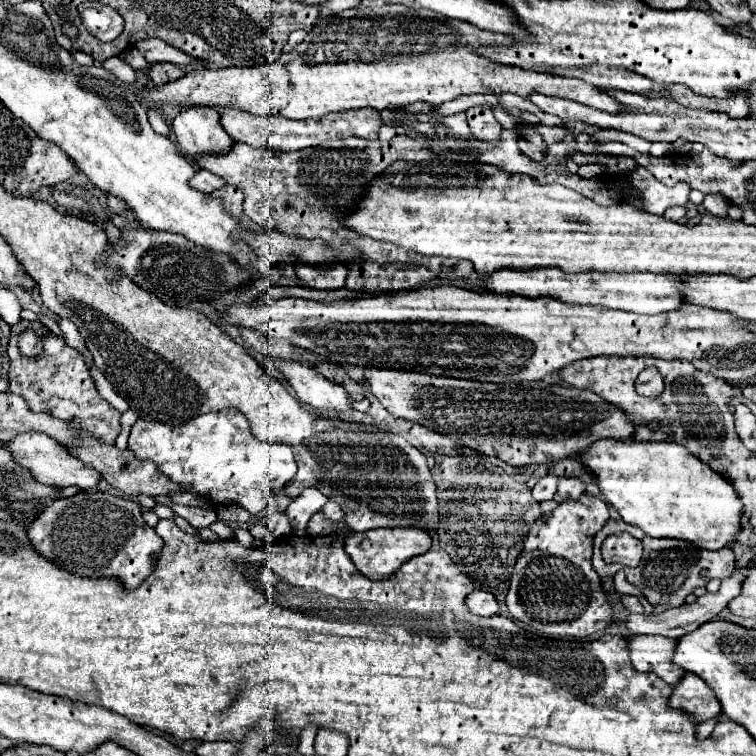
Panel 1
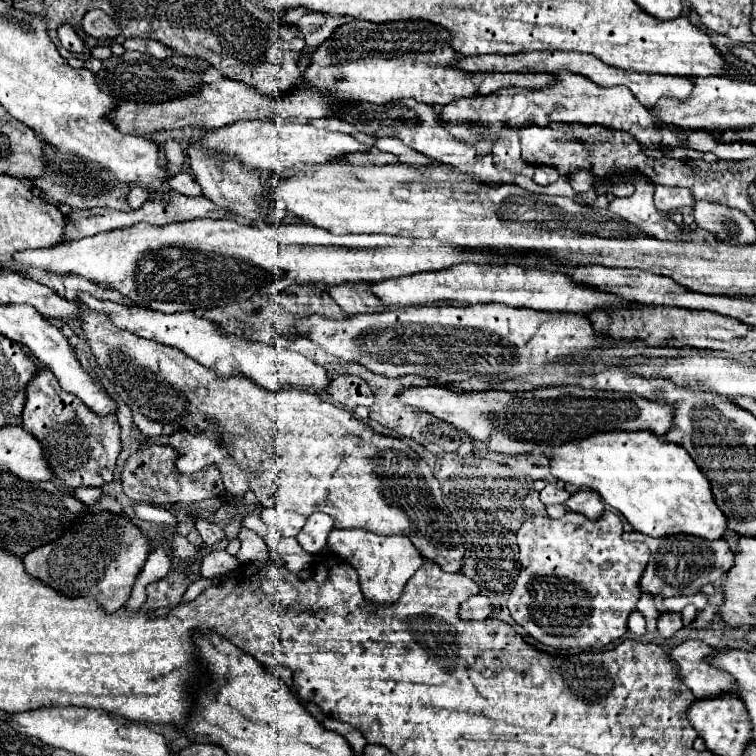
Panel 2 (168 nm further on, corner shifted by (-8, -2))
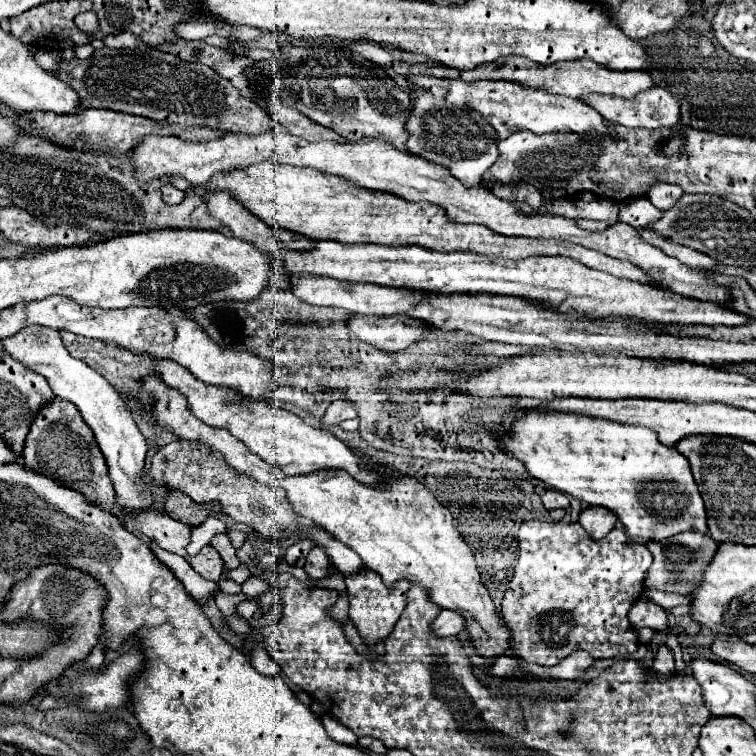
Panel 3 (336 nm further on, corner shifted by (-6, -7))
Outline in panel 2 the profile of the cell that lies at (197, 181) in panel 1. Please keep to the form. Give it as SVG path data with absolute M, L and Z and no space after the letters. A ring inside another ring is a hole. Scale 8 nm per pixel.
M180 173L180 175L174 175L170 181L168 181L168 187L180 195L190 195L190 197L198 197L200 195L200 187L198 183L194 181L194 177L190 173Z

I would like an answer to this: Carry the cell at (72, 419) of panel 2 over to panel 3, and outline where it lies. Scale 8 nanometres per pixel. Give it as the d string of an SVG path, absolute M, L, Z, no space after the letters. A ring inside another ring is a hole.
M54 398L44 408L40 408L26 436L22 452L24 466L80 492L92 504L98 504L104 510L112 510L116 492L108 476L108 464L96 444L94 432L88 428L88 424L84 424L80 412L68 410L68 406L70 404L66 400Z

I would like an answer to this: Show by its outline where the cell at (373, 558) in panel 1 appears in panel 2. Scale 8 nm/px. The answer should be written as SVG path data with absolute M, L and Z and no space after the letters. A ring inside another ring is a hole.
M334 529L328 537L328 547L356 569L360 577L362 595L374 605L392 605L402 595L406 581L424 565L422 555L414 551L414 545L404 535L374 535L358 529Z

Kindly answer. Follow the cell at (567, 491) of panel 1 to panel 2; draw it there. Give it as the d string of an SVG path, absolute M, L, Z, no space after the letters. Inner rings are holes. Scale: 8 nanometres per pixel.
M586 489L574 493L574 495L566 501L566 505L568 505L570 511L580 513L580 515L586 515L588 519L598 519L598 517L602 517L604 511L606 511L600 495L594 495L594 491L586 491Z

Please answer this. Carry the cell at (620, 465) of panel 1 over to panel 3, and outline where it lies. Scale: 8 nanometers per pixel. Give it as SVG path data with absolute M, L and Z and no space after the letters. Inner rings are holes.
M530 412L516 424L500 428L498 434L508 438L506 450L524 462L534 478L590 506L612 510L630 538L650 542L680 532L708 534L704 502L688 460L676 448L660 444L650 428L562 412ZM644 504L652 504L652 508L648 510Z

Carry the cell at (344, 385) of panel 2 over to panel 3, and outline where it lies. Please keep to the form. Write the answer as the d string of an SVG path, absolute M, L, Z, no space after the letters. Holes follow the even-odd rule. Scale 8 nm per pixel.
M340 398L340 400L330 402L330 406L326 408L326 414L322 416L322 420L326 424L336 424L336 422L342 422L346 418L356 418L356 416L358 416L356 402L346 400L346 398Z

